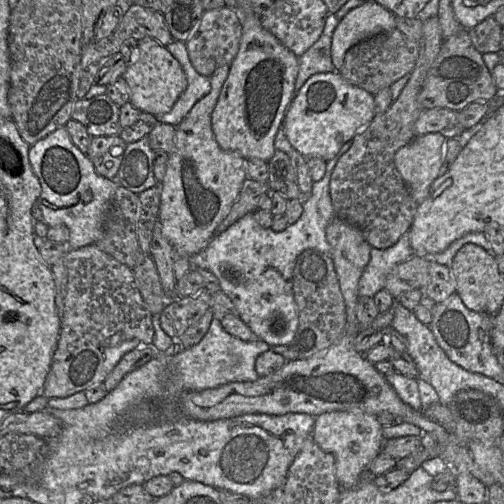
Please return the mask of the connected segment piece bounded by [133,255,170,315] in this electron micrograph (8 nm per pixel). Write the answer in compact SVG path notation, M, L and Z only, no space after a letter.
M143 255L141 263L134 268L133 273L136 279L136 286L149 311L152 315L160 315L170 301L170 298L162 288L161 280L153 258L150 255Z

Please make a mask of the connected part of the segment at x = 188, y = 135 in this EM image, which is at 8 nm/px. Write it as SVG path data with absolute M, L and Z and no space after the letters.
M222 66L209 77L210 92L191 108L176 127L174 147L168 156L166 173L160 183L158 219L162 235L173 248L184 251L190 257L198 257L206 248L247 178L246 160L236 152L222 150L211 127L211 114L228 73L229 66Z

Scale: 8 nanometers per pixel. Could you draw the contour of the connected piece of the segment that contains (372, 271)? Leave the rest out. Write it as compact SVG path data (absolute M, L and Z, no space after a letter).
M404 233L398 242L387 249L371 249L370 260L358 284L359 296L373 297L385 288L390 272L400 263L414 256L409 234Z

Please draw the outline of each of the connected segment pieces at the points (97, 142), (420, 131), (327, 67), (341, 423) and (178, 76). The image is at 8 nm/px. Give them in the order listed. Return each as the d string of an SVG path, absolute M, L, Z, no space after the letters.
M120 134L118 136L91 138L87 156L94 164L98 175L109 180L116 180L123 156L113 156L111 154L111 148L118 146L125 152L126 145L127 144L120 137Z
M432 108L422 110L415 122L416 136L439 132L446 138L459 136L465 127L458 119L458 111L449 108Z
M329 13L319 39L298 57L299 70L295 81L295 93L312 75L335 71L331 58L331 43L339 21L335 14Z
M332 411L315 417L312 437L322 450L334 456L335 476L341 489L351 489L359 484L363 472L382 450L382 431L377 416L365 412Z
M145 37L138 42L138 46L138 60L128 63L123 75L130 92L130 102L141 112L153 116L166 114L186 89L187 79L184 71L168 49L155 39Z

